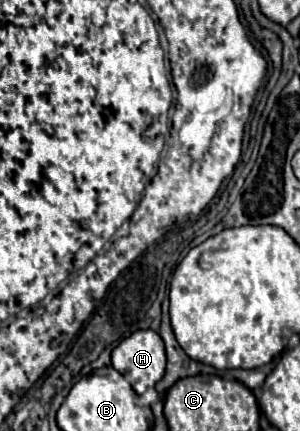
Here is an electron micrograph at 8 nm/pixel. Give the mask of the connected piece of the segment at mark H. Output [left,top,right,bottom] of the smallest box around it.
[112,329,166,395]

